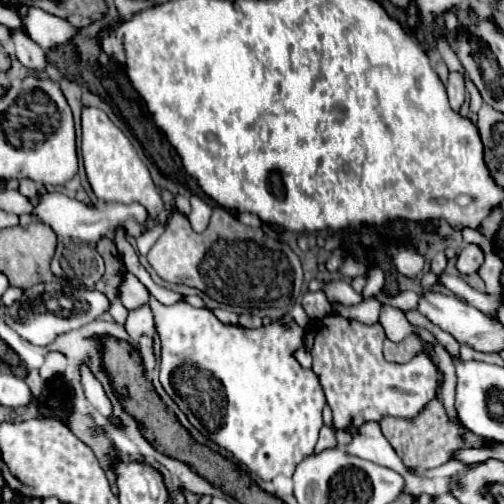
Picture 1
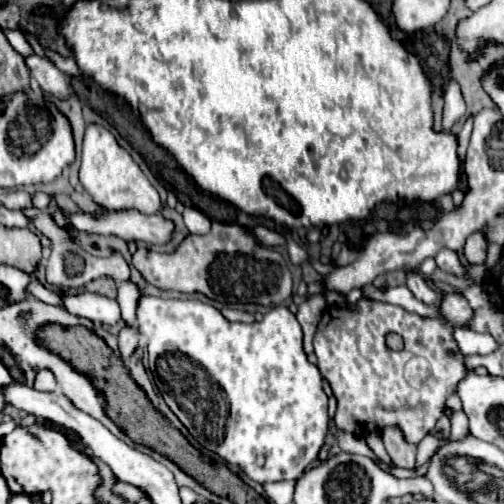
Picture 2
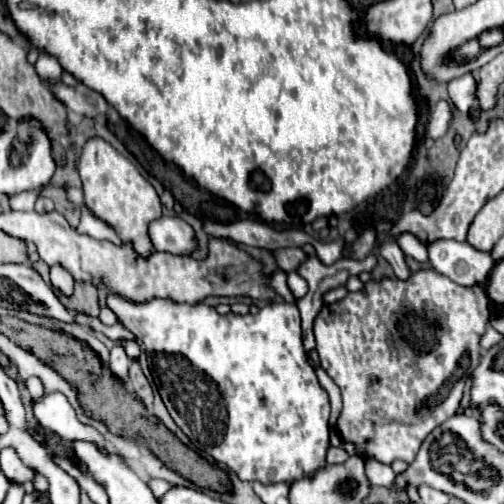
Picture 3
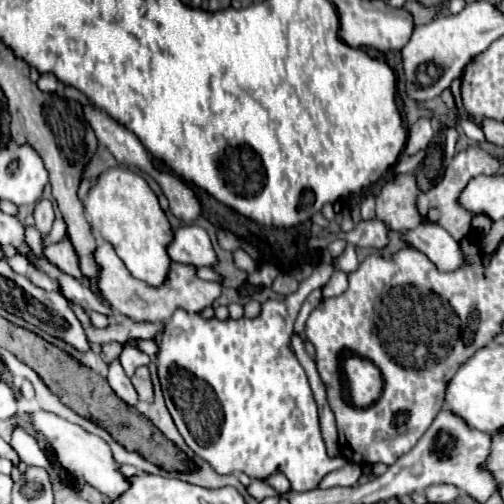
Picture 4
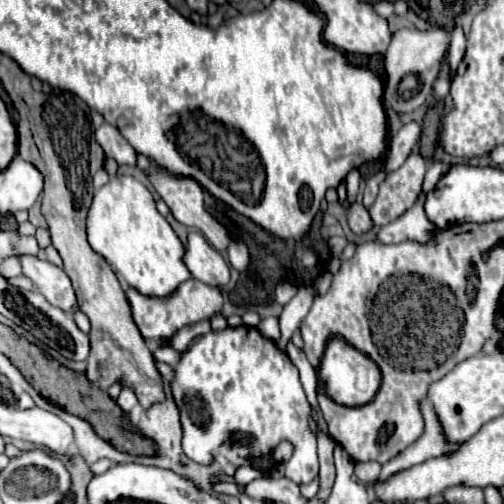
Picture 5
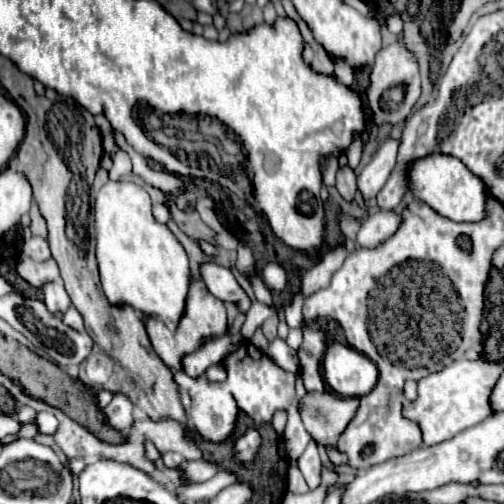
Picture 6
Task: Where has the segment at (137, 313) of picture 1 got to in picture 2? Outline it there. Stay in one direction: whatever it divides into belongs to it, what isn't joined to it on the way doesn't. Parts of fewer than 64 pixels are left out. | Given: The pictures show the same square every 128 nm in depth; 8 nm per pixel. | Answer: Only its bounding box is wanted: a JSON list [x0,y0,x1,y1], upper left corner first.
[118,324,140,358]

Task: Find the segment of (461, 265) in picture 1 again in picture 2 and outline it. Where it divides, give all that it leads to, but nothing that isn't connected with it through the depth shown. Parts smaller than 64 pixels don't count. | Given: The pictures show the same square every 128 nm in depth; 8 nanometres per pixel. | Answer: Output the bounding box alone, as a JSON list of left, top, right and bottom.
[464,232,486,264]

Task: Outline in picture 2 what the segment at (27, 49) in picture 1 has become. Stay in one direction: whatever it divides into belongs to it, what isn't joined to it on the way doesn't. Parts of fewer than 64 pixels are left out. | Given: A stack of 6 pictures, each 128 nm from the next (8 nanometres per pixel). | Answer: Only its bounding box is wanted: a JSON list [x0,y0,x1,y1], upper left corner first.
[24,54,70,98]

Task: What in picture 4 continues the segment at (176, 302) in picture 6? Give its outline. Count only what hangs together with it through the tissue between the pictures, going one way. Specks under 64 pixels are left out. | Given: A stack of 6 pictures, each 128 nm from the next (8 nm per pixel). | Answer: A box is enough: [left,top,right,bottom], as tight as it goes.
[84,166,172,286]

